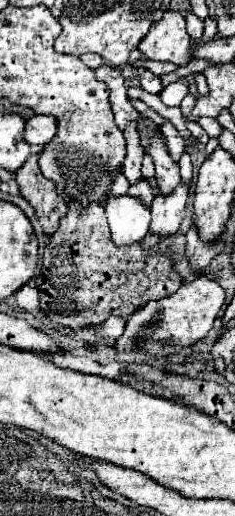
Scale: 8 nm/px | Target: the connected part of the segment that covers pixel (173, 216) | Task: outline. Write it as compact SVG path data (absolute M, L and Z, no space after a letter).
M179 184L175 188L175 192L171 192L169 196L155 196L153 204L151 204L151 226L149 232L159 236L159 238L167 238L179 232L183 214L185 214L185 202L187 202L187 186Z

